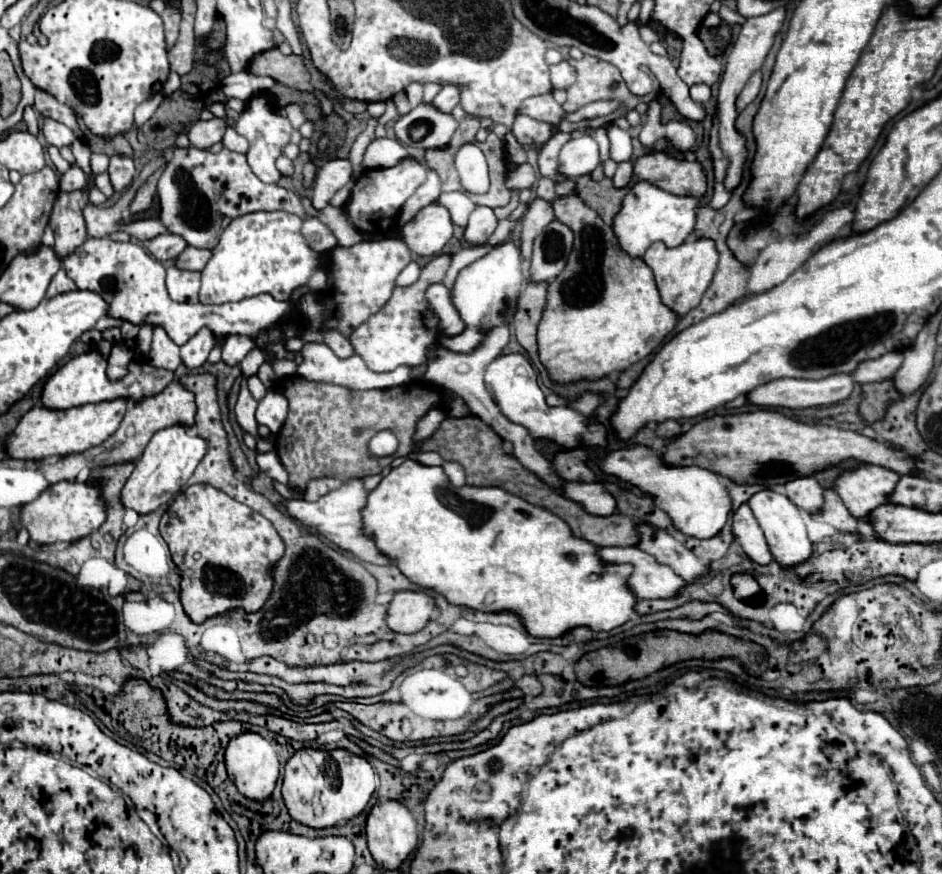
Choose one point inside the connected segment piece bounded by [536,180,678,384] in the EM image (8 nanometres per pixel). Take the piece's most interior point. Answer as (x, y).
(603, 313)

